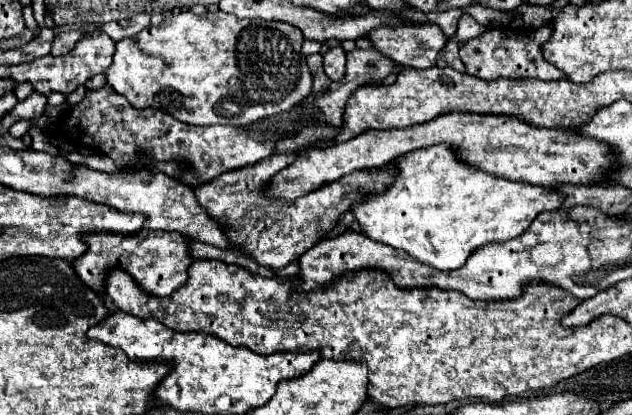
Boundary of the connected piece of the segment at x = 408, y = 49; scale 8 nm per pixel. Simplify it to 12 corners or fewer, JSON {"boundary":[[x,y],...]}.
{"boundary":[[381,25],[365,35],[389,59],[429,69],[447,43],[439,25]]}

